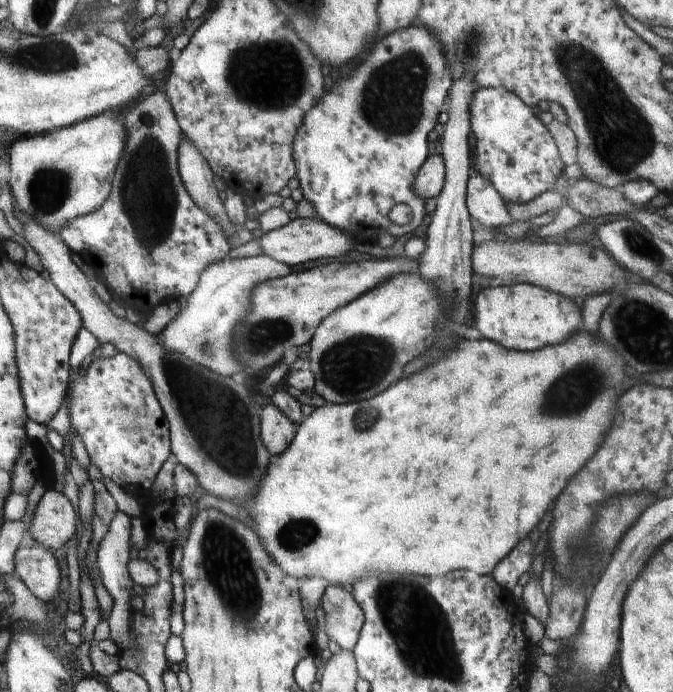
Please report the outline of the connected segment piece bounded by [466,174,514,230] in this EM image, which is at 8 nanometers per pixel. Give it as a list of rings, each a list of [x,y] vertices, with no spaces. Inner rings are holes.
[[[480,174],[470,176],[466,204],[469,206],[472,218],[482,226],[491,226],[496,230],[514,222],[508,214],[506,203],[496,192],[492,182]]]

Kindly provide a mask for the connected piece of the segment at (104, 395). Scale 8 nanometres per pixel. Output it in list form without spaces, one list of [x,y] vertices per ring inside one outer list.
[[[118,353],[114,358],[98,358],[88,366],[84,376],[81,370],[73,372],[67,396],[70,396],[70,404],[72,404],[70,406],[71,436],[79,435],[82,438],[91,461],[99,468],[103,476],[130,492],[154,488],[160,470],[170,460],[174,449],[170,419],[166,416],[164,406],[158,398],[158,391],[154,388],[154,382],[144,370],[142,362],[124,353]]]

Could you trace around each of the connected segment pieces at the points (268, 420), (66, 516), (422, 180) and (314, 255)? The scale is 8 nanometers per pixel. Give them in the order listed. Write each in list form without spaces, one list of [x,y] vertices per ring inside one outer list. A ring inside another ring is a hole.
[[[263,403],[262,408],[262,442],[272,457],[284,454],[296,436],[297,426],[282,414],[277,406]]]
[[[49,488],[34,512],[29,530],[47,549],[62,548],[78,534],[80,519],[74,502],[66,494]]]
[[[436,151],[421,167],[417,178],[414,178],[414,192],[422,198],[436,198],[442,192],[446,181],[444,158]]]
[[[319,217],[300,218],[291,220],[282,228],[265,232],[259,239],[264,255],[278,260],[278,262],[290,264],[304,264],[308,260],[318,260],[318,258],[338,258],[345,256],[347,252],[354,250],[354,240],[350,234],[330,226],[328,222]]]

